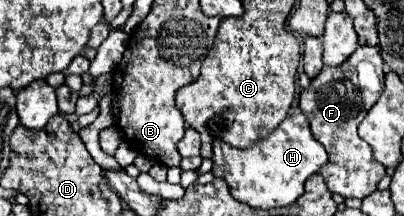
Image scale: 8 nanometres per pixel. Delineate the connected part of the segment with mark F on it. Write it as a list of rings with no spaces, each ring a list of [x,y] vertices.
[[[359,46],[341,66],[325,66],[321,70],[321,76],[311,80],[309,88],[301,92],[301,110],[311,122],[311,132],[313,136],[325,146],[329,160],[327,164],[319,170],[321,176],[325,178],[325,184],[331,192],[337,192],[345,198],[365,198],[371,192],[377,190],[377,182],[385,176],[385,168],[373,158],[371,148],[359,138],[357,126],[361,120],[367,116],[369,108],[379,100],[381,92],[385,88],[385,74],[383,74],[383,58],[377,46]]]

